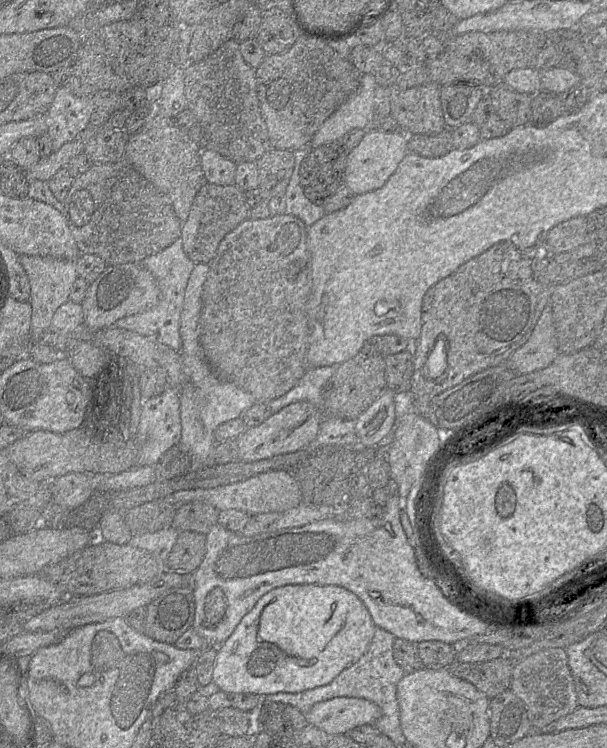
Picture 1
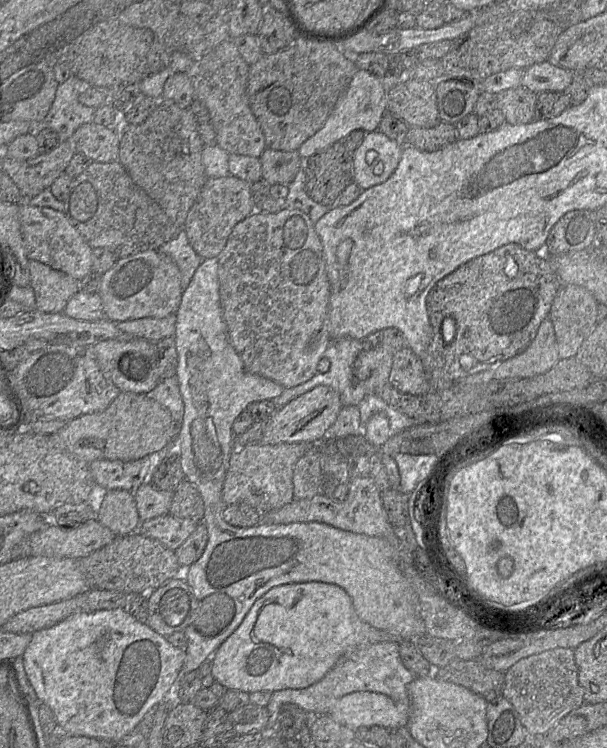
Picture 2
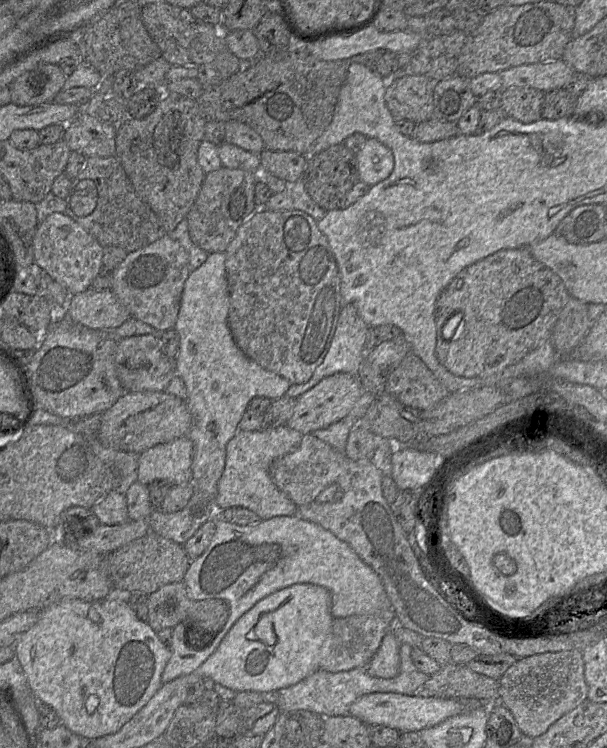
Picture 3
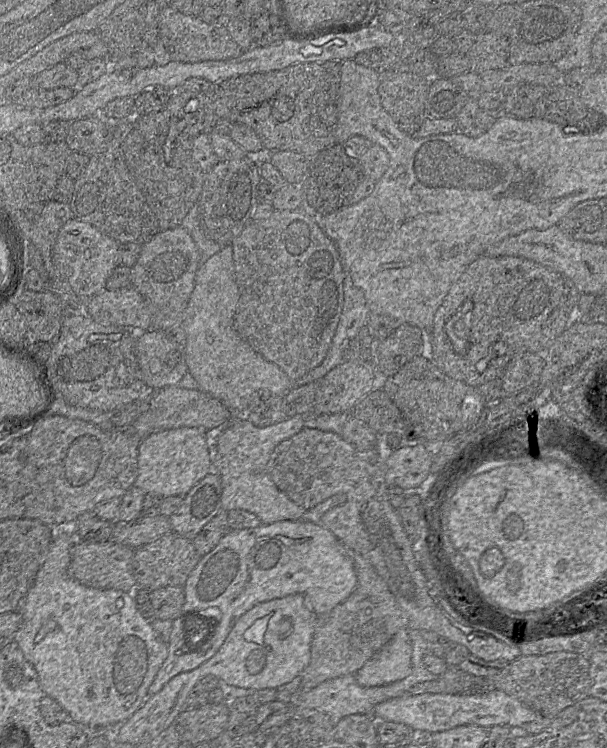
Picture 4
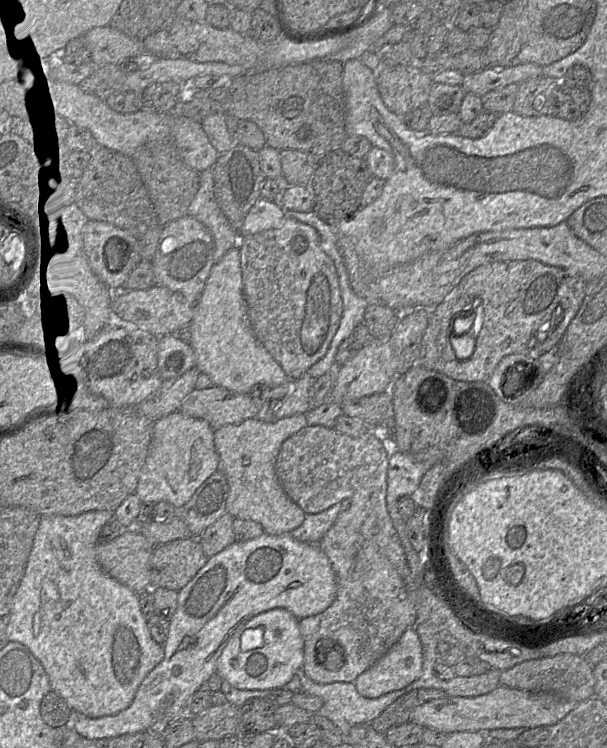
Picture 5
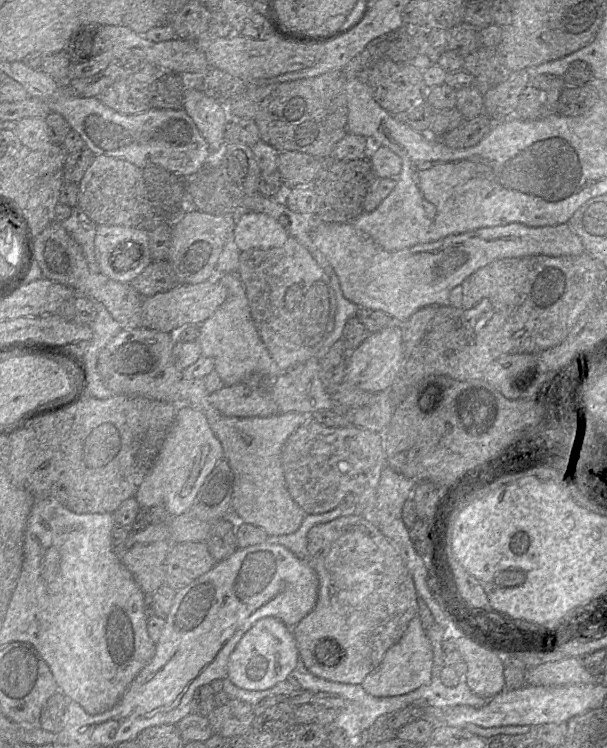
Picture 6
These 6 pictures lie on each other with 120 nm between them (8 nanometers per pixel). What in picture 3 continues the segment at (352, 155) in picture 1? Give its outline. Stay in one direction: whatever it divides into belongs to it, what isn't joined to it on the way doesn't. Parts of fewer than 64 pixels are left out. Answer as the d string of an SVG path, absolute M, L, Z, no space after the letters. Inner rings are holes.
M368 138L356 157L360 181L370 186L386 179L393 171L392 151L375 138Z

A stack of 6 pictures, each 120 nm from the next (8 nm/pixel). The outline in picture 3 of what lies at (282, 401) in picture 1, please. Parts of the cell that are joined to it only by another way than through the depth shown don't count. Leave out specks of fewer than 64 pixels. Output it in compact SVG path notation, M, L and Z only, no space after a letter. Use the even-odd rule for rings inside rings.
M344 304L338 318L334 337L323 362L316 368L307 382L303 384L292 384L285 395L291 398L298 398L323 378L335 373L344 372L358 376L360 364L366 359L367 349L365 341L369 328L370 327L358 315L357 309L353 304Z

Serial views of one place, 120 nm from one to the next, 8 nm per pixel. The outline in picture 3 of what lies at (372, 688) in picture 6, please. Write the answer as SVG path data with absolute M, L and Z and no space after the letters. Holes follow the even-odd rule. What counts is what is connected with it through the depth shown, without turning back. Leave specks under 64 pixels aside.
M393 632L387 633L382 642L367 664L369 675L378 678L393 678L400 670L400 649L401 643Z

